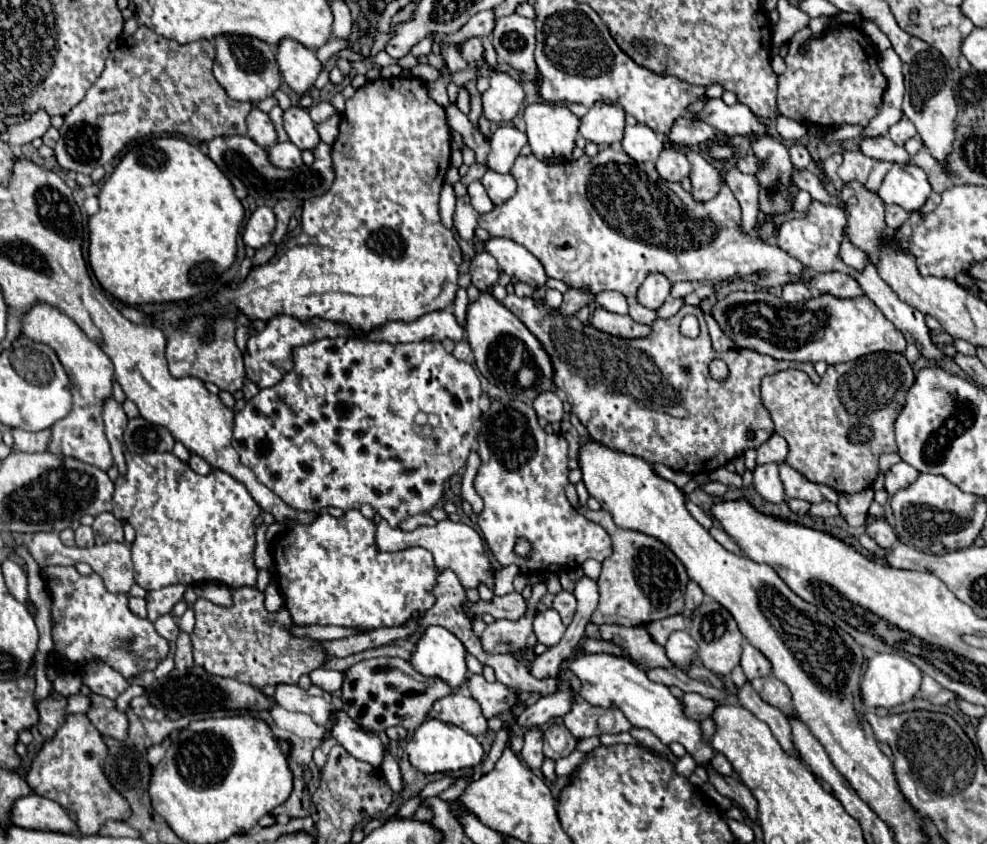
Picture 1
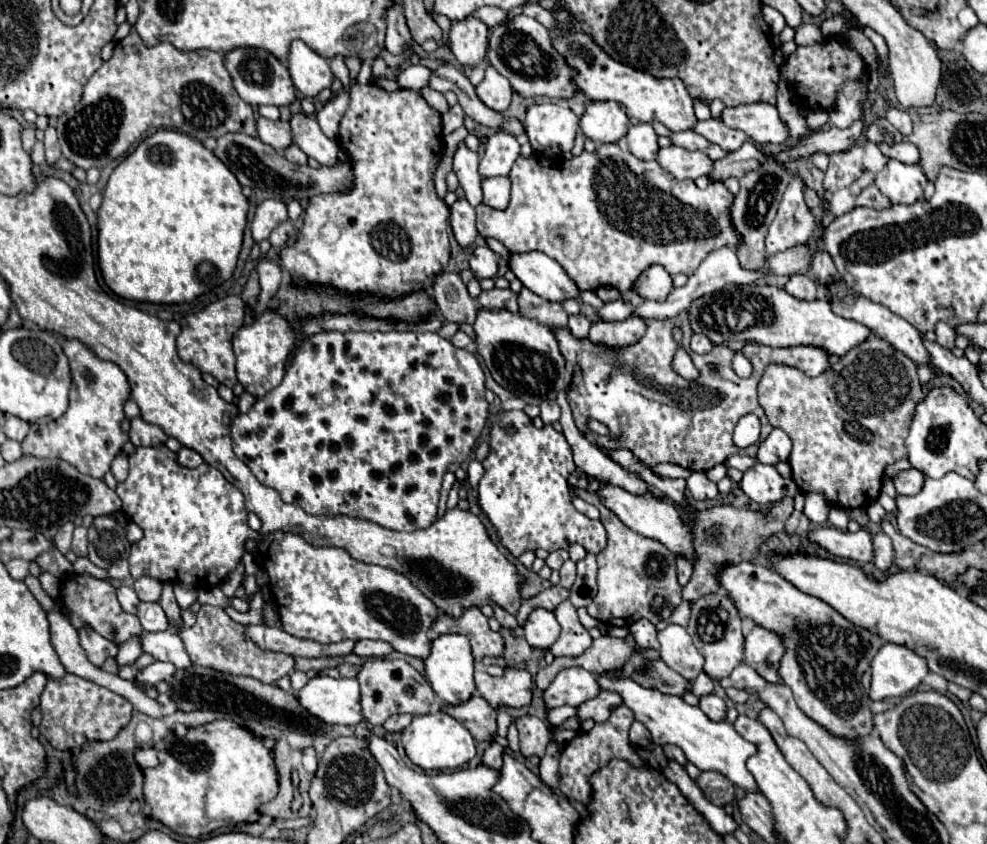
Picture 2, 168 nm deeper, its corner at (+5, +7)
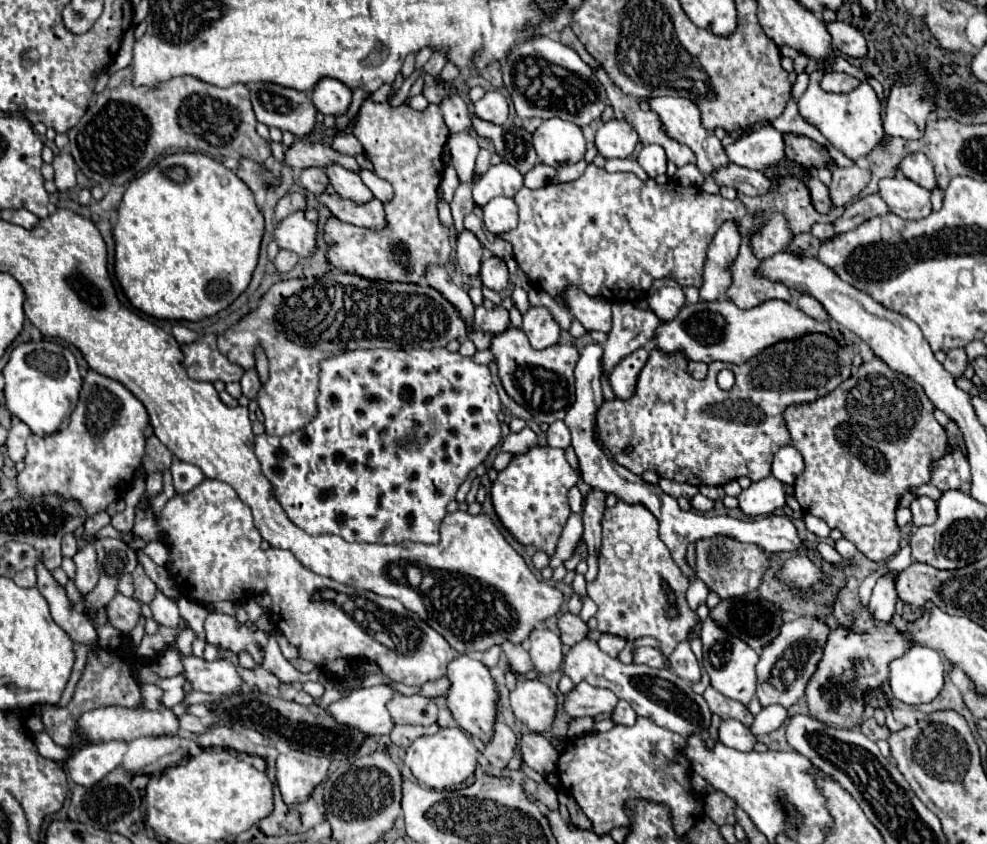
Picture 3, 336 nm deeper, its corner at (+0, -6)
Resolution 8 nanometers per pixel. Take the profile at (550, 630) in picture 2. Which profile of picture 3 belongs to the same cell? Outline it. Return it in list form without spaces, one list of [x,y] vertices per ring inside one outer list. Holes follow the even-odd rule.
[[[534,629],[530,633],[530,657],[532,663],[536,667],[536,671],[540,673],[552,673],[560,667],[562,663],[562,641],[558,637],[558,633],[550,631],[550,629]]]

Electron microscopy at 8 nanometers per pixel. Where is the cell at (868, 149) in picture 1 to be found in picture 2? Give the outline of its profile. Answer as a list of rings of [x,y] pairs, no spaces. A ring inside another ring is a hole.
[[[899,142],[899,144],[891,144],[891,146],[879,144],[879,148],[887,158],[893,158],[893,160],[899,160],[905,164],[919,164],[919,150],[911,142]]]

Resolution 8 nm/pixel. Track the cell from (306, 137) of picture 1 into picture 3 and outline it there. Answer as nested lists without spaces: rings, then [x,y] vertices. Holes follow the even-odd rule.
[[[328,165],[324,173],[338,195],[352,199],[356,203],[366,203],[372,199],[372,191],[360,181],[358,173],[352,173],[350,169],[344,169],[342,165]]]

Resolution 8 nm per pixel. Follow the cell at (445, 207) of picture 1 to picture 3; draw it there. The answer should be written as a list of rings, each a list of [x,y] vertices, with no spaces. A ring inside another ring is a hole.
[[[448,165],[448,167],[446,167],[446,171],[444,171],[444,179],[442,179],[442,183],[440,183],[442,199],[444,199],[446,203],[450,203],[450,201],[452,201],[452,195],[454,195],[454,191],[456,191],[456,187],[458,187],[458,185],[460,185],[460,181],[458,181],[456,169],[454,169],[452,165]]]

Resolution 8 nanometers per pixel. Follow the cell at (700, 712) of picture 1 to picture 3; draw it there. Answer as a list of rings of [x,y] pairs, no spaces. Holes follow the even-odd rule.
[[[722,719],[720,727],[718,727],[718,741],[724,743],[726,747],[732,747],[738,751],[752,751],[756,737],[740,721],[724,721]]]

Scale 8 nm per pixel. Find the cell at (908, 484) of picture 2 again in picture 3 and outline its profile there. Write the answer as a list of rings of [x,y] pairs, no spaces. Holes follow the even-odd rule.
[[[918,497],[910,503],[910,511],[912,511],[912,523],[916,527],[920,525],[930,525],[936,521],[936,501],[930,497]]]

